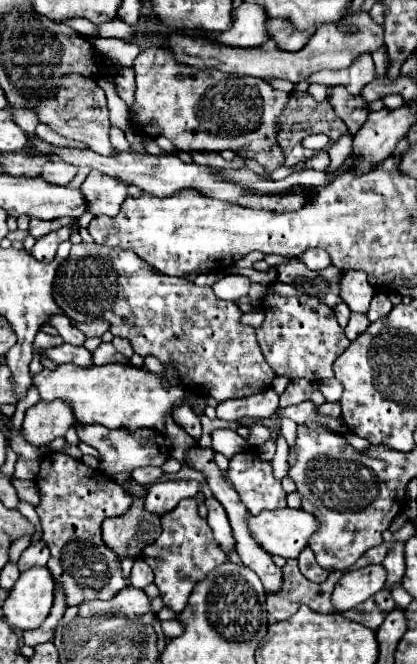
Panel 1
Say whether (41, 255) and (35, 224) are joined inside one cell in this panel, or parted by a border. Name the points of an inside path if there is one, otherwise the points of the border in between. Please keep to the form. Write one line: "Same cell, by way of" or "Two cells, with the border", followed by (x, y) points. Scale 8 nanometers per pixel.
Two cells, with the border (36, 240), (44, 237), (44, 235), (48, 235), (52, 231), (57, 231), (60, 227), (75, 224)

